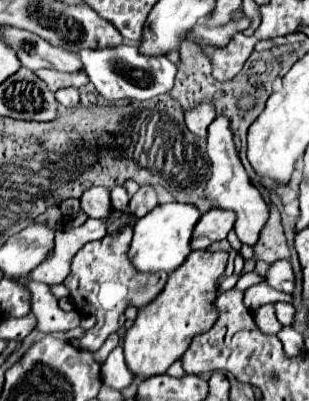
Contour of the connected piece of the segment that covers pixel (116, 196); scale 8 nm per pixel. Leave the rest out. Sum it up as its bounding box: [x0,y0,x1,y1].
[111,185,129,213]

